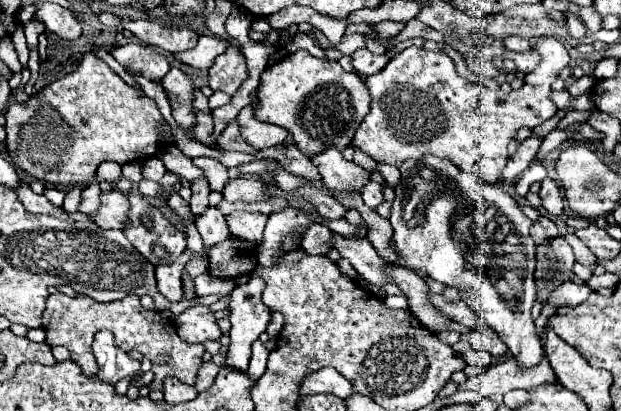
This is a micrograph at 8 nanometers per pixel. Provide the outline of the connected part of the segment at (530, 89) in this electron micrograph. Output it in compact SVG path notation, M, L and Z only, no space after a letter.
M553 37L539 39L535 49L541 55L541 63L527 75L527 83L521 89L487 91L479 83L463 83L447 53L407 47L381 73L365 79L371 93L371 113L357 129L353 147L377 163L395 167L401 167L407 159L435 155L493 185L499 169L507 163L507 145L515 133L521 127L533 129L557 113L549 95L557 73L569 65L567 49Z

